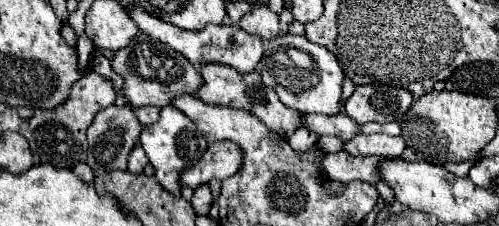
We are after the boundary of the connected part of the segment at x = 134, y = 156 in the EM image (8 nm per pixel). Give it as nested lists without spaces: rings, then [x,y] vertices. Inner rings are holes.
[[[137,142],[135,148],[133,148],[131,154],[129,154],[129,172],[141,174],[147,164],[149,164],[149,160],[147,160],[147,156],[145,156],[145,152],[143,152],[143,146]]]

